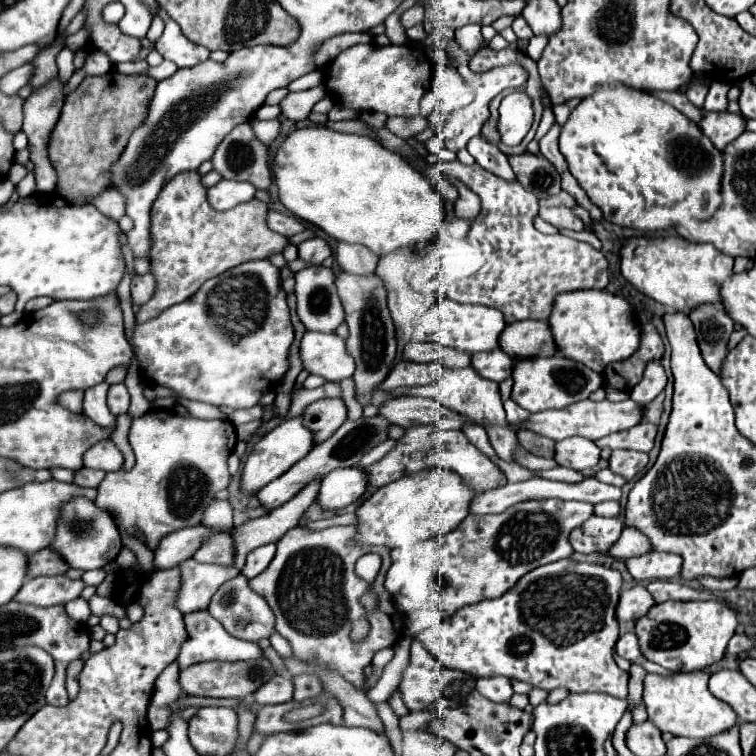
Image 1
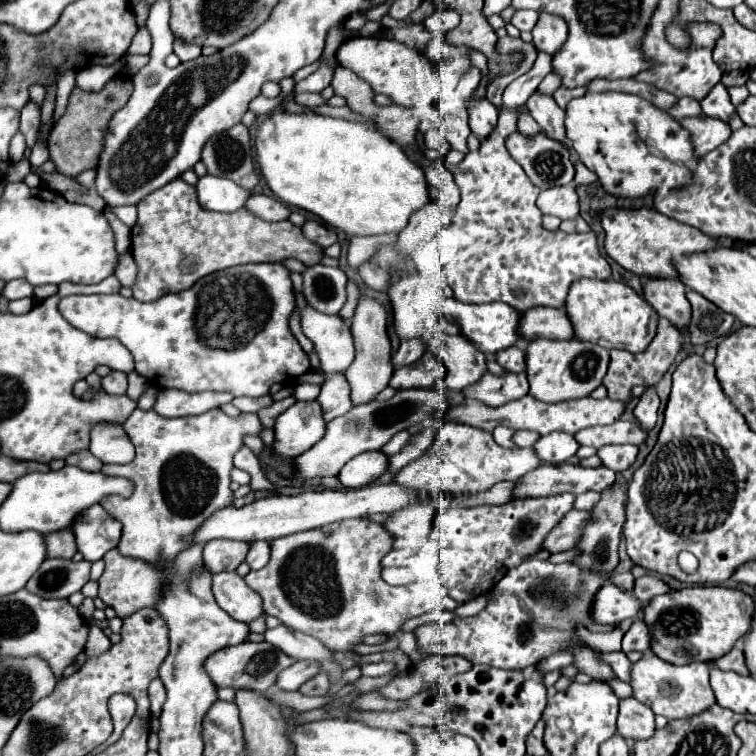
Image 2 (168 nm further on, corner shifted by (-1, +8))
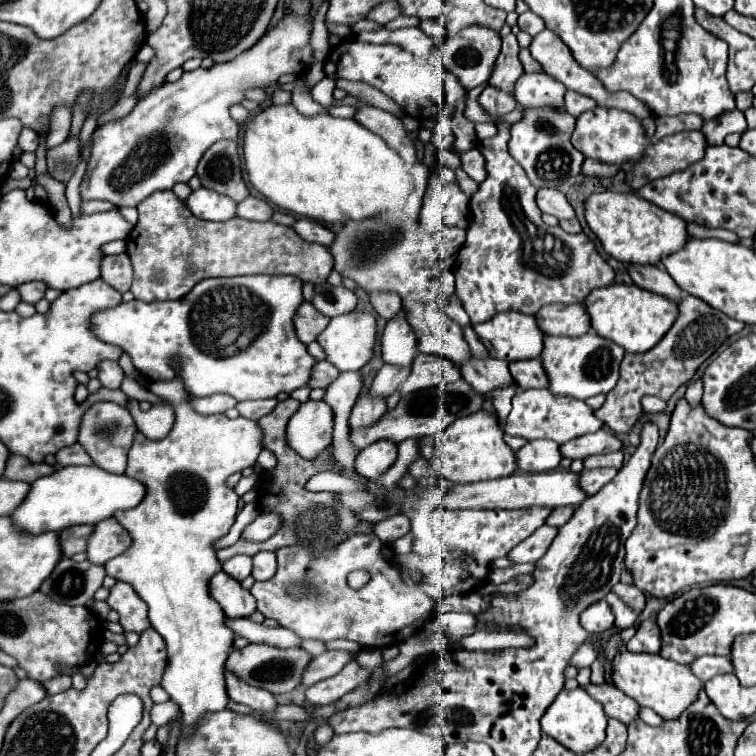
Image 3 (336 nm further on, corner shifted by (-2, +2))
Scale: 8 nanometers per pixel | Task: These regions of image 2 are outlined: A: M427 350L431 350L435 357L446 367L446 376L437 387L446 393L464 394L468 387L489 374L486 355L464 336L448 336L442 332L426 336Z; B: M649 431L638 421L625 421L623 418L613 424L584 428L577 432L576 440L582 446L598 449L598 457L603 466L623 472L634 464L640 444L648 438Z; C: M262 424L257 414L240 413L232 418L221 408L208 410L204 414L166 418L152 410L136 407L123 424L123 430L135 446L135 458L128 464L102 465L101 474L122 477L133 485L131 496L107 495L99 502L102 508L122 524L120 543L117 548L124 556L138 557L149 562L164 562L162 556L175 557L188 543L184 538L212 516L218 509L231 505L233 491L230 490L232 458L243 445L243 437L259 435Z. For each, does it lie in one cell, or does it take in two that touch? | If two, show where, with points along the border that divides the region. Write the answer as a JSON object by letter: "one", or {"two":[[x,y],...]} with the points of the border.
{"A":"one","B":{"two":[[637,446],[631,443],[606,444],[598,449]]},"C":"one"}

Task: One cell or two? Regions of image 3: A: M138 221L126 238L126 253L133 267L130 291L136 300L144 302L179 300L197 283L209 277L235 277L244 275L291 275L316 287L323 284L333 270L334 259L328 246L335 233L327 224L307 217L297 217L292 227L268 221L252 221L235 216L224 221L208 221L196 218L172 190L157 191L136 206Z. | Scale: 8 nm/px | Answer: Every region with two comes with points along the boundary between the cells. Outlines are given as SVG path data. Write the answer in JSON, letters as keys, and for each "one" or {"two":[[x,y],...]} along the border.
{"A":{"two":[[292,226],[292,229],[300,237],[309,242],[316,242],[327,247]]}}

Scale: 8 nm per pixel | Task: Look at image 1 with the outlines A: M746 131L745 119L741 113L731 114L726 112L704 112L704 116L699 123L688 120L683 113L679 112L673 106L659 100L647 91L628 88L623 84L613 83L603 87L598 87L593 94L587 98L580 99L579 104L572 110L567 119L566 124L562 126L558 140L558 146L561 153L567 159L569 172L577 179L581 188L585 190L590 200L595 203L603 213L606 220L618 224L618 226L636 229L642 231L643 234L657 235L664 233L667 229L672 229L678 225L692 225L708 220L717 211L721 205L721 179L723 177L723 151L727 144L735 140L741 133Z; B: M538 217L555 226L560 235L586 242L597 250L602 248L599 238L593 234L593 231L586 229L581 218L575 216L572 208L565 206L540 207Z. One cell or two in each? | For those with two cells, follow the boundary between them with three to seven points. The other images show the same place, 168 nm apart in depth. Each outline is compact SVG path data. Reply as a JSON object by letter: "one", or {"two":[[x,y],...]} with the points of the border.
{"A":{"two":[[697,123],[696,125],[699,129],[721,151]]},"B":{"two":[[558,229],[572,229],[585,229]]}}

